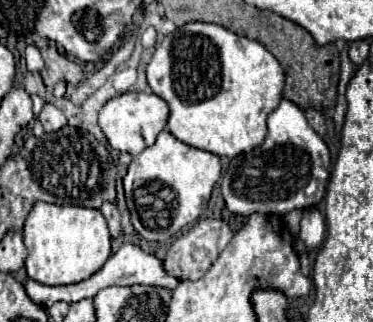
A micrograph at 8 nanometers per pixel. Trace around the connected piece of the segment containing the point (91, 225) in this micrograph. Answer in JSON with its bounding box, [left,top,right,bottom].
[24,201,112,285]

